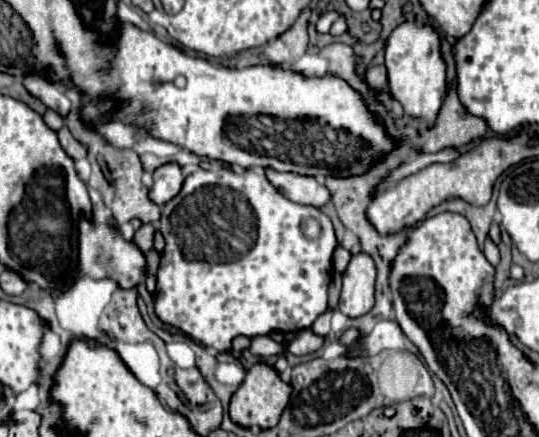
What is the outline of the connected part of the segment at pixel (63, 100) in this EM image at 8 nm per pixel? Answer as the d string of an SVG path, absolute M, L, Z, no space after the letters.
M30 74L30 76L24 78L24 86L28 88L28 92L32 96L36 96L38 100L42 100L56 114L60 114L62 118L68 116L68 112L70 112L70 100L64 96L64 92L60 92L60 88L54 82L42 78L40 74Z

